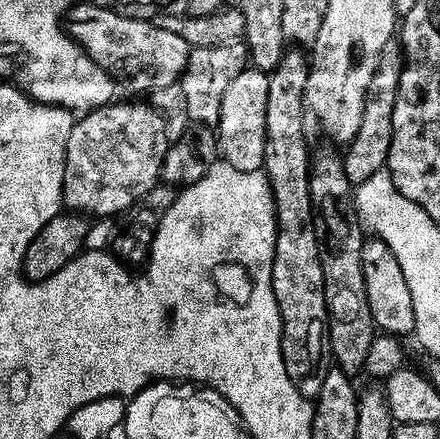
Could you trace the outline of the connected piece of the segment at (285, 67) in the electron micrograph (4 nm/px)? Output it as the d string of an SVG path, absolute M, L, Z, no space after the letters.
M286 51L278 66L268 73L269 89L267 90L267 114L265 115L265 162L263 175L269 180L273 191L277 215L277 233L275 234L275 254L269 283L275 294L279 313L279 351L283 354L285 376L291 378L293 391L303 398L316 398L323 390L323 378L331 366L331 353L327 339L327 302L323 298L323 266L319 262L319 246L313 225L313 207L311 206L311 186L309 185L309 165L311 147L305 141L305 91L309 77L310 57L304 51Z

